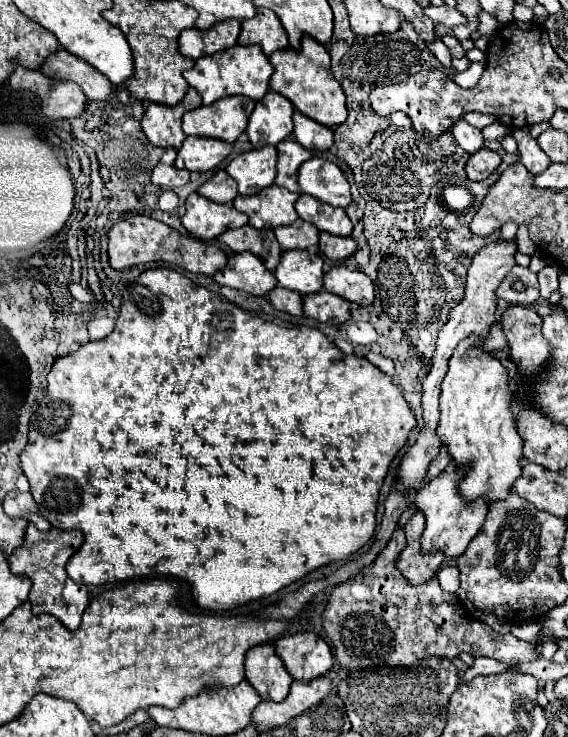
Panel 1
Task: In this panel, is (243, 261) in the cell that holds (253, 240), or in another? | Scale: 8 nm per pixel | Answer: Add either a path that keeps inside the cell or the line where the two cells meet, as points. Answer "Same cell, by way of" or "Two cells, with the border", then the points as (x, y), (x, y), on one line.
Two cells, with the border (233, 253), (245, 251), (252, 252), (254, 256), (260, 258), (260, 260), (264, 263), (264, 266), (268, 268), (270, 272), (274, 273)

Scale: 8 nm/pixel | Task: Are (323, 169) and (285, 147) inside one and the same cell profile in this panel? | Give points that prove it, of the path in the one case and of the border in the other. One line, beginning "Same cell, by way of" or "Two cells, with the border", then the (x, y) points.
Two cells, with the border (301, 193), (297, 181), (298, 170), (304, 162), (307, 162), (308, 160), (310, 160), (310, 158), (313, 158), (315, 156)

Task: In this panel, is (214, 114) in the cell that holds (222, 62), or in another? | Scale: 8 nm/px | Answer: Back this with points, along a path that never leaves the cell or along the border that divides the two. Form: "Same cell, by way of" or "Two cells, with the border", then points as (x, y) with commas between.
Two cells, with the border (203, 105), (210, 105), (212, 104), (212, 102), (216, 102), (216, 100), (219, 100), (220, 98), (235, 95), (247, 96), (249, 99), (256, 101)

